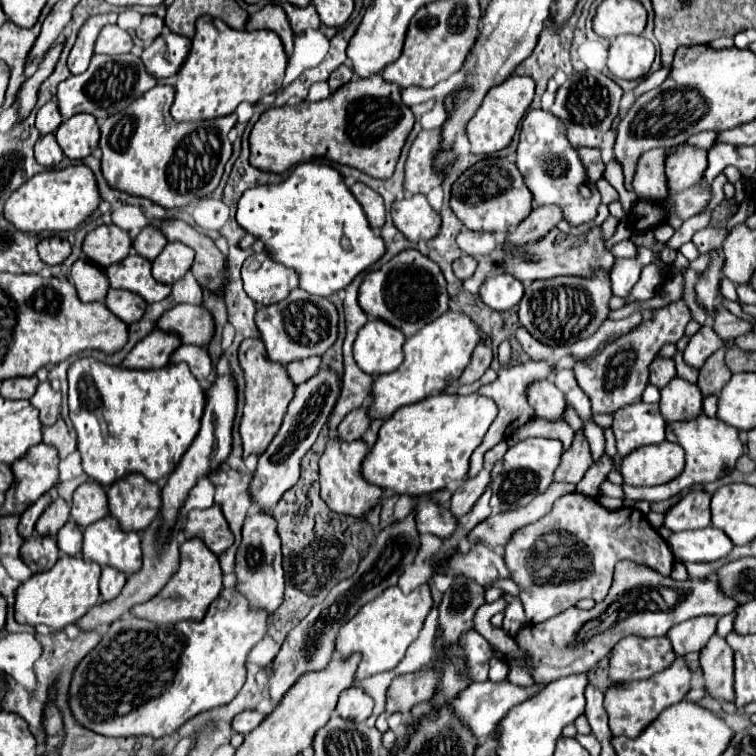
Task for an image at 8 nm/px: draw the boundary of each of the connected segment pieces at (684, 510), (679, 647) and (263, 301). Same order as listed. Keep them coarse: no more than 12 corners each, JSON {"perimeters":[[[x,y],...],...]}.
{"perimeters":[[[688,492],[666,512],[670,532],[710,526],[710,494]],[[698,616],[666,632],[676,656],[700,652],[716,616]],[[266,252],[242,266],[246,294],[270,306],[298,288],[292,268]]]}

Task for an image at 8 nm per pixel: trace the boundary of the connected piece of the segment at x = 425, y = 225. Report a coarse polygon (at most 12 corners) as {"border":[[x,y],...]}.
{"border":[[426,196],[396,200],[390,214],[414,244],[434,238],[440,214]]}

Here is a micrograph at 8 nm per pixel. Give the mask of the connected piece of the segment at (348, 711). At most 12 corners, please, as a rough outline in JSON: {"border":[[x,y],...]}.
{"border":[[358,686],[344,690],[338,716],[364,722],[374,700]]}

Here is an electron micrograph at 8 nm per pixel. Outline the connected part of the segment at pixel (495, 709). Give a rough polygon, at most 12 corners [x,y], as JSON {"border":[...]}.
{"border":[[472,682],[454,700],[458,718],[484,740],[512,706],[546,684]]}

